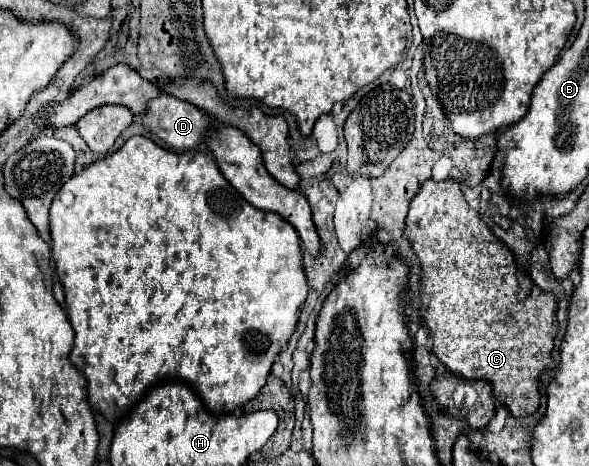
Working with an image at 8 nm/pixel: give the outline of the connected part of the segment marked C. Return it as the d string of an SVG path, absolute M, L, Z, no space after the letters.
M456 179L424 181L422 191L410 203L406 219L406 237L422 263L420 313L434 341L434 355L452 373L458 373L466 379L490 381L494 387L494 395L502 405L510 409L514 417L534 413L540 403L538 377L544 369L552 365L550 353L554 345L554 335L558 333L558 303L554 293L538 289L530 275L516 265L512 251L500 239L496 239L492 229L480 219L480 215L468 207Z

